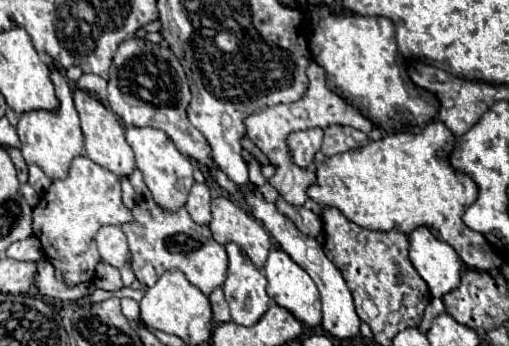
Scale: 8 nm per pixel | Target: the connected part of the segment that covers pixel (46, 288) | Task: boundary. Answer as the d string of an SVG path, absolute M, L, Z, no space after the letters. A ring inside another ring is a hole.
M48 259L38 261L38 275L36 275L36 289L46 297L56 297L60 301L78 301L80 297L90 295L96 287L94 283L78 283L74 287L56 281L54 277L54 265Z

